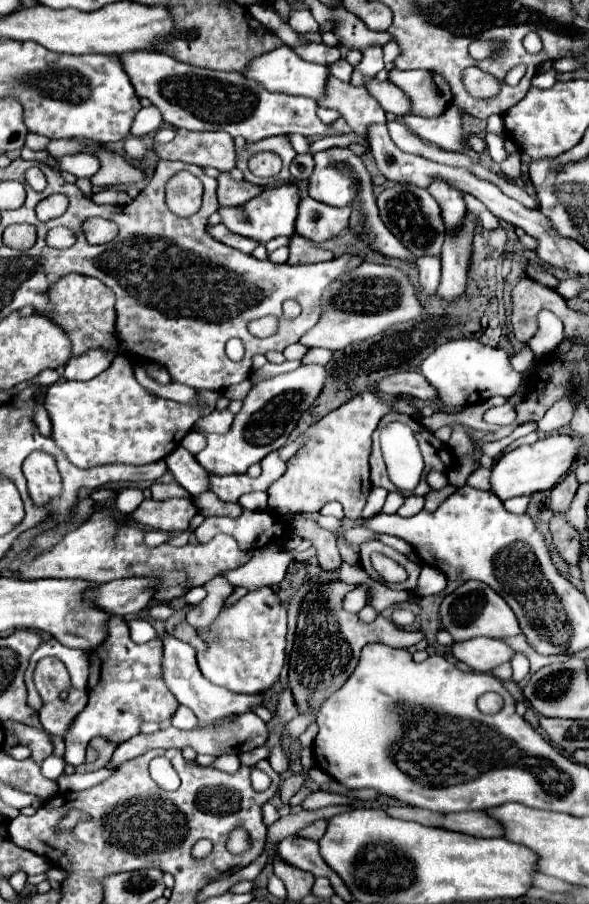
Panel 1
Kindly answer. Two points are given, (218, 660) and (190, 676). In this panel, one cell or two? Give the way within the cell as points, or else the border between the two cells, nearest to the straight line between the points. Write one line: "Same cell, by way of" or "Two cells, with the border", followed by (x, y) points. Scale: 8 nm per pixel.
Two cells, with the border (198, 652), (197, 660), (201, 674), (209, 682), (237, 694), (255, 695), (261, 693)

